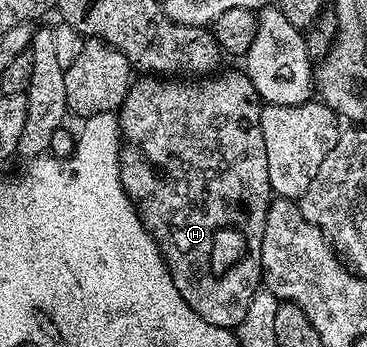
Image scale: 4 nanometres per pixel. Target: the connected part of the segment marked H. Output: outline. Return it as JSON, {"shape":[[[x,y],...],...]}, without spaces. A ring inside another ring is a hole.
{"shape":[[[244,71],[238,73],[214,72],[212,75],[193,79],[190,85],[180,85],[177,79],[162,79],[157,75],[141,75],[130,84],[127,95],[123,99],[117,113],[117,121],[121,124],[121,182],[133,204],[141,214],[141,222],[145,230],[155,239],[159,251],[169,268],[175,287],[179,287],[179,295],[207,323],[215,327],[236,330],[249,313],[252,299],[262,288],[261,252],[263,251],[263,231],[267,211],[271,204],[271,190],[267,175],[267,143],[263,143],[263,127],[261,126],[261,110],[263,100],[252,86],[251,79]]]}

